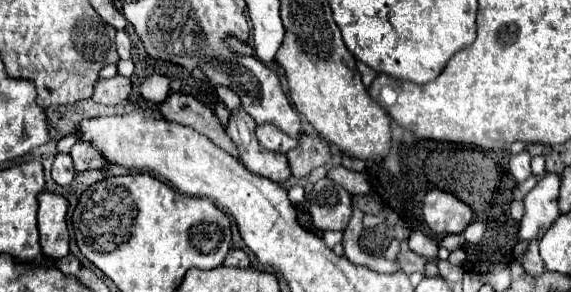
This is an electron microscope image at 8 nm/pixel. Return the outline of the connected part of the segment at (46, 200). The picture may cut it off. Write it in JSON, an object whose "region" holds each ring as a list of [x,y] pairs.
{"region":[[[39,194],[39,234],[45,256],[63,258],[69,254],[69,230],[67,230],[67,200],[61,194]]]}

